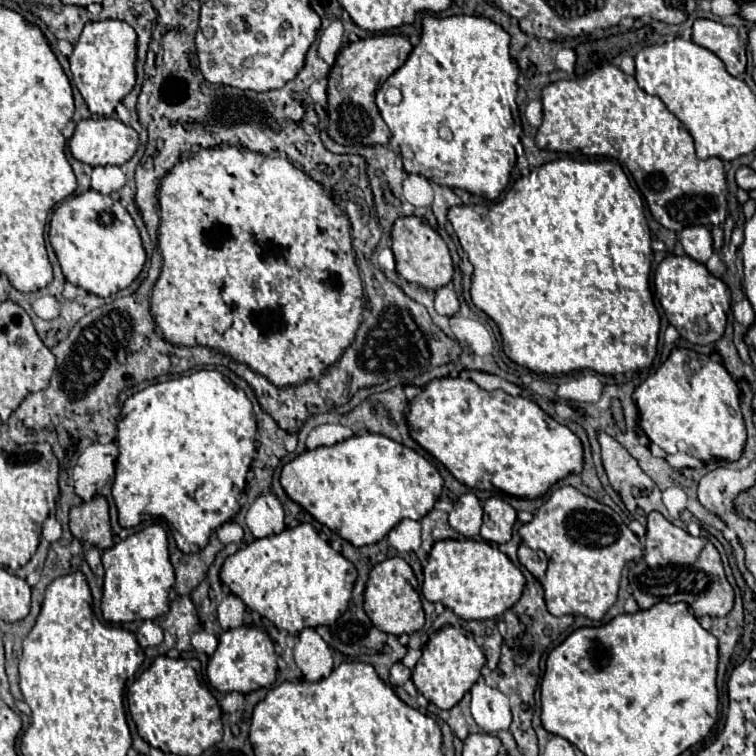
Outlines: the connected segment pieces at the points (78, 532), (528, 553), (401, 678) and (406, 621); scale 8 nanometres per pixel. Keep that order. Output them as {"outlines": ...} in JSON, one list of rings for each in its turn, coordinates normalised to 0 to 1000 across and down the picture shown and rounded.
{"outlines":[[[[134,653],[94,672],[91,680],[91,701],[107,717],[118,717],[131,728],[142,728],[149,722],[149,706],[144,696],[144,672]]],[[[689,720],[689,722],[687,722],[687,743],[689,743],[710,767],[718,767],[718,765],[721,765],[724,735],[721,735],[716,728],[702,728],[700,722]]],[[[525,876],[525,878],[520,878],[520,881],[517,881],[515,902],[517,902],[520,907],[533,907],[541,897],[544,897],[544,886],[541,886],[541,884],[536,884],[530,876]]],[[[512,738],[501,743],[491,757],[483,772],[483,799],[480,807],[491,823],[509,839],[546,839],[560,831],[562,812],[554,794],[554,772],[544,749],[533,738]]]]}

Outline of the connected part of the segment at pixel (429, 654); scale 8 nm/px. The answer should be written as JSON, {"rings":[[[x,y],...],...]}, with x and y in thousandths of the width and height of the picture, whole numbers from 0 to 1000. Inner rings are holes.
{"rings":[[[586,828],[575,841],[567,844],[565,854],[560,857],[560,865],[546,884],[546,905],[549,910],[578,937],[594,939],[599,937],[615,915],[631,902],[636,894],[636,884],[642,881],[642,868],[636,857],[628,852],[626,839],[615,836],[612,831],[602,828]]]}

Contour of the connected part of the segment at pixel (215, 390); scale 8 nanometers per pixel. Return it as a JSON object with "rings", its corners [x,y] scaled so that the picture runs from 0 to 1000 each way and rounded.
{"rings":[[[263,489],[250,497],[208,505],[171,524],[163,534],[152,587],[157,603],[152,611],[149,661],[163,698],[181,696],[181,680],[218,685],[229,696],[231,717],[239,730],[263,730],[276,709],[316,677],[316,656],[324,648],[324,630],[337,601],[340,556],[329,526],[319,513],[298,505],[287,489]]]}

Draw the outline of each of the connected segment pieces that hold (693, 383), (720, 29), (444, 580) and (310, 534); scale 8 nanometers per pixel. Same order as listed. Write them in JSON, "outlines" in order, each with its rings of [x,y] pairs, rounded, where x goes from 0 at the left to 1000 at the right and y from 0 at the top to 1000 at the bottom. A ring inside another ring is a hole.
{"outlines":[[[[893,460],[877,479],[877,484],[840,513],[837,529],[845,540],[848,566],[853,569],[858,582],[877,593],[882,601],[896,601],[898,595],[903,595],[906,601],[930,611],[938,611],[943,606],[962,611],[978,608],[988,582],[978,537],[978,511],[962,492],[962,487],[951,479],[943,479],[938,471],[909,460]]],[[[925,24],[917,32],[917,56],[948,71],[967,101],[978,103],[985,98],[988,74],[972,37],[946,26]]],[[[581,714],[573,720],[565,746],[560,751],[560,788],[567,796],[583,796],[612,820],[642,820],[663,815],[676,804],[694,775],[692,757],[647,717],[615,714]]],[[[396,693],[390,698],[374,701],[366,709],[343,712],[321,722],[316,730],[303,735],[300,743],[295,743],[290,762],[292,770],[306,780],[306,786],[319,791],[327,804],[358,820],[369,833],[380,833],[382,839],[396,839],[401,831],[419,831],[427,825],[438,825],[459,807],[472,754],[459,738],[454,738],[430,714],[425,714],[411,693]]]]}

